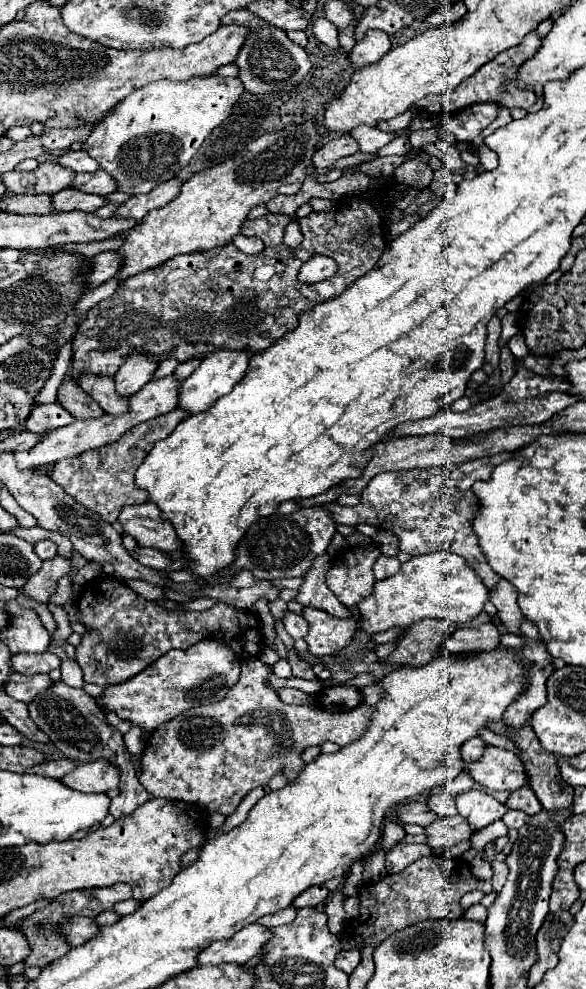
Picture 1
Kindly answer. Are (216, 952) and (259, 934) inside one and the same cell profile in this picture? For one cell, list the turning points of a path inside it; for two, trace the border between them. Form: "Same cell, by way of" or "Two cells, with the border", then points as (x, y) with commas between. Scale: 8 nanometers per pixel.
Same cell, by way of (234, 953)

